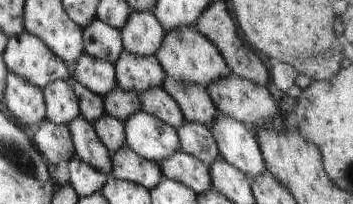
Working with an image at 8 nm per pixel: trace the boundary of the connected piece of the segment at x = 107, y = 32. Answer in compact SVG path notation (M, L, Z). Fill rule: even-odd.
M99 18L82 29L84 53L113 65L124 50L120 30Z

